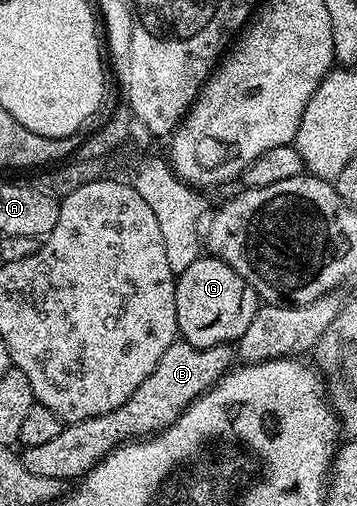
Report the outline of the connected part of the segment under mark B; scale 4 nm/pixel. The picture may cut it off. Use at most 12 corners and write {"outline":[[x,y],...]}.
{"outline":[[171,344],[118,410],[24,448],[26,470],[79,481],[169,428],[233,367],[232,344]]}

